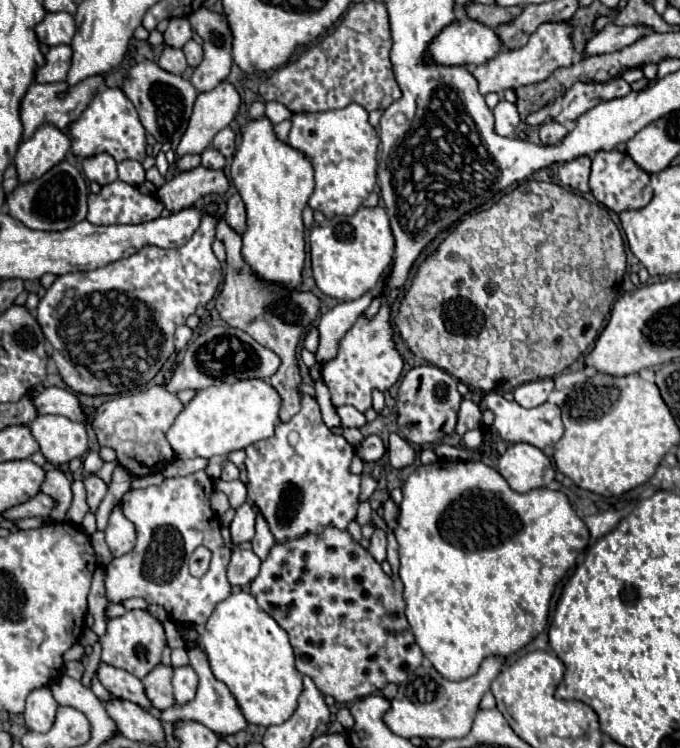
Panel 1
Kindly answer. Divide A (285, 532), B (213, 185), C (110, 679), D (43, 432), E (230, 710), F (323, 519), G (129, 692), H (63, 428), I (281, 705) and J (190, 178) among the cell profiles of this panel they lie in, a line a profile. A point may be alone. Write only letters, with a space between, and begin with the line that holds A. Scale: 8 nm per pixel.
A F
B J
C G
D H
E
I

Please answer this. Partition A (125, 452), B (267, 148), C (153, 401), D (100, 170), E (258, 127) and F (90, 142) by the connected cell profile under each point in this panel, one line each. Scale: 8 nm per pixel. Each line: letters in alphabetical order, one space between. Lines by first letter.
A C
B E
D
F

